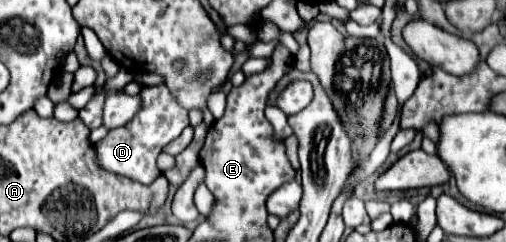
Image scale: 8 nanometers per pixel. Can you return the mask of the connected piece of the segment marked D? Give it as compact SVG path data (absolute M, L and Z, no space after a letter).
M157 85L157 87L145 87L141 93L141 109L139 113L125 123L119 129L111 129L107 137L97 141L93 145L95 153L95 163L109 173L117 173L121 177L127 177L131 181L151 185L159 177L157 169L157 155L163 151L163 147L173 141L175 137L181 135L181 131L189 125L187 111L177 105L173 95L169 93L167 85Z

